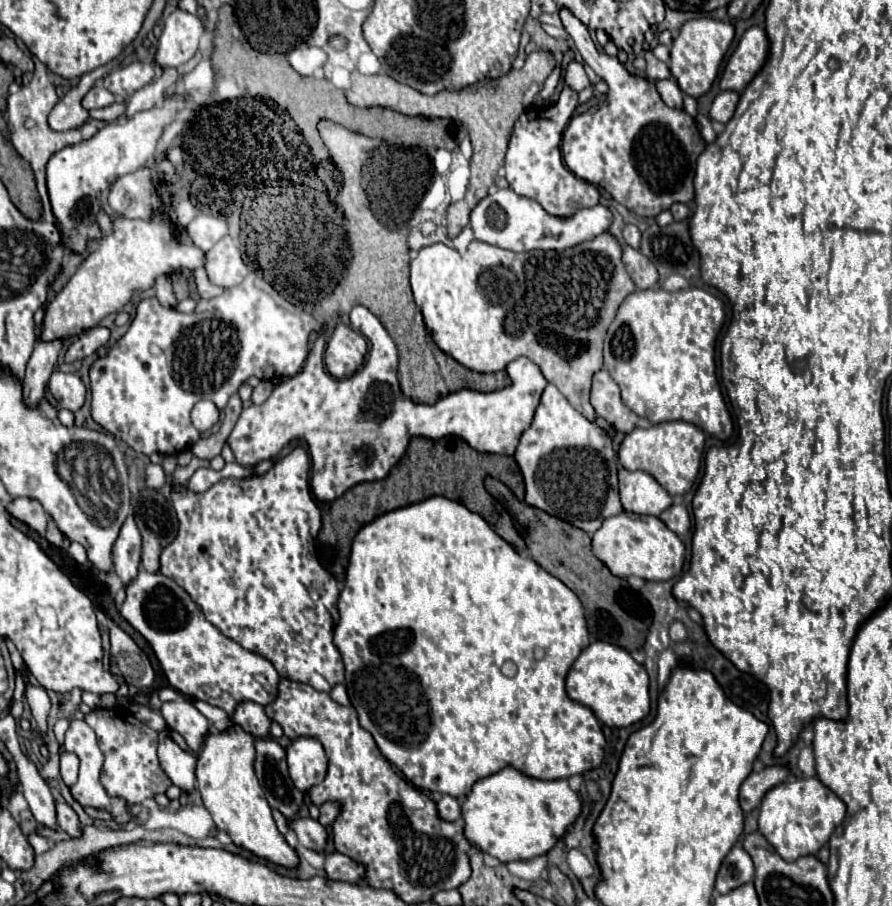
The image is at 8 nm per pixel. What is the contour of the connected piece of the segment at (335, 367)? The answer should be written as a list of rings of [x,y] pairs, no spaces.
[[[339,324],[325,348],[325,368],[333,378],[355,374],[367,354],[367,340],[361,332],[353,332],[347,324]]]

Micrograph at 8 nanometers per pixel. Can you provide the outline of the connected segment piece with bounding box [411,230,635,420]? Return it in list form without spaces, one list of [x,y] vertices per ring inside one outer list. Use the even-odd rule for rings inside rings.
[[[609,230],[591,242],[567,248],[563,254],[553,250],[511,252],[479,240],[473,240],[469,250],[459,254],[445,244],[431,244],[421,248],[411,262],[411,288],[433,342],[445,354],[475,372],[499,372],[511,360],[525,356],[539,366],[545,380],[553,382],[575,410],[595,420],[589,394],[593,374],[603,368],[603,338],[619,304],[635,292],[621,262],[619,240]]]

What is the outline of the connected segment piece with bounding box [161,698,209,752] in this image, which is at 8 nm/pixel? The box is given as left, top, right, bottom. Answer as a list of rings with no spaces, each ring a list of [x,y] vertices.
[[[179,698],[175,702],[165,702],[161,706],[161,714],[167,720],[169,728],[187,740],[187,746],[193,752],[199,752],[203,748],[205,734],[209,732],[209,720],[193,706],[191,700]]]

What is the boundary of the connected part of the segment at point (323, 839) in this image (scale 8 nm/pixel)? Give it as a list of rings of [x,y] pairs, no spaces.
[[[297,818],[297,822],[289,822],[299,838],[299,844],[303,848],[315,850],[315,852],[323,852],[327,846],[327,830],[325,826],[321,826],[317,820],[311,818]]]

